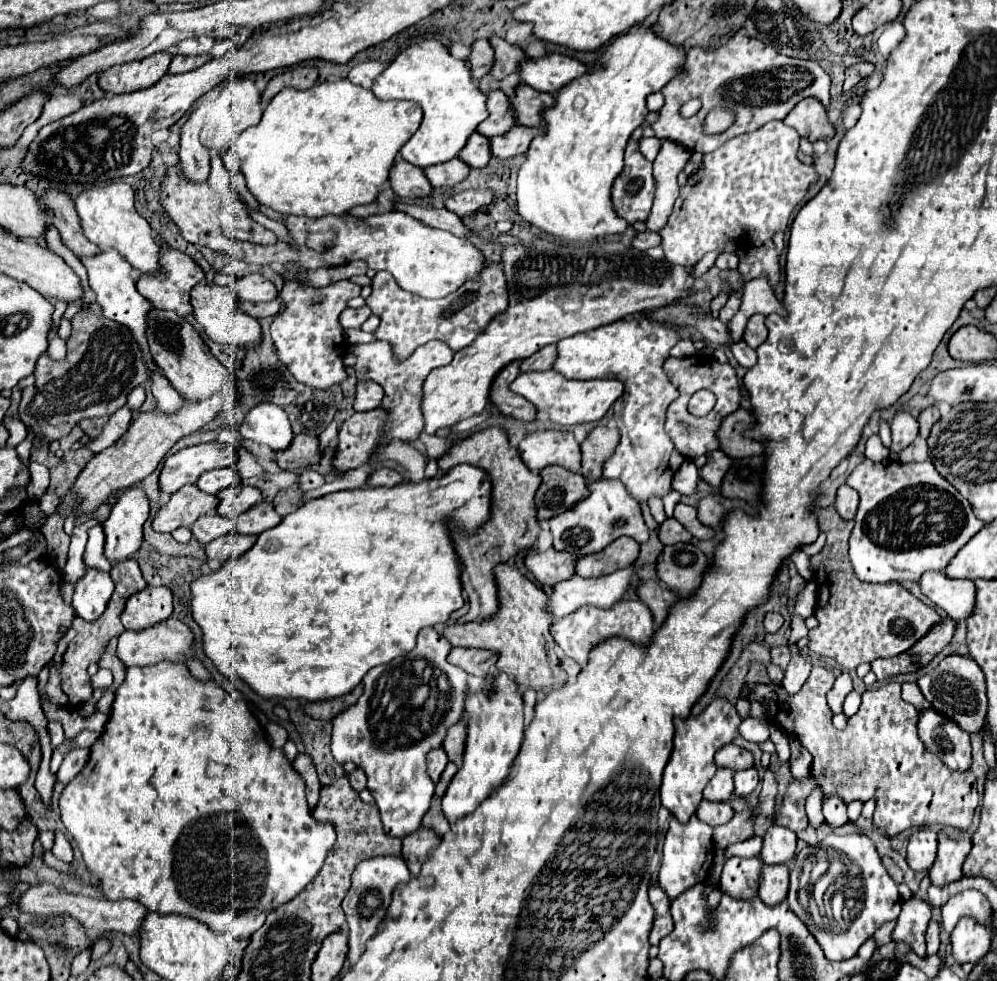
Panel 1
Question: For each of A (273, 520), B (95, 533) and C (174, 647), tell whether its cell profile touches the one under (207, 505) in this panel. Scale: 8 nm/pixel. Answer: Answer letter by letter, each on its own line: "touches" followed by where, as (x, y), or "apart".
A: apart
B: apart
C: apart

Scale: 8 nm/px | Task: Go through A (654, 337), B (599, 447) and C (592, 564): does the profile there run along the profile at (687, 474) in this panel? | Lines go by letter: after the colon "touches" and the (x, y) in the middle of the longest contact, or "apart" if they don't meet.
A: touches (673, 474)
B: apart
C: apart

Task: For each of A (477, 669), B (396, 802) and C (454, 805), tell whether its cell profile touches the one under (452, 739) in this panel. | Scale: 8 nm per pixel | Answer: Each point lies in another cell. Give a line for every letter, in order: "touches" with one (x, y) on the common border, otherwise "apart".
A: apart
B: touches (447, 730)
C: touches (463, 742)

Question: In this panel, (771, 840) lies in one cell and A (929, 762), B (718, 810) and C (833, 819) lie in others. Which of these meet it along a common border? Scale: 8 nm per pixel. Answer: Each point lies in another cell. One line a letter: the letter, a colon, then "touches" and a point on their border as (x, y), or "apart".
A: touches (785, 827)
B: apart
C: apart

